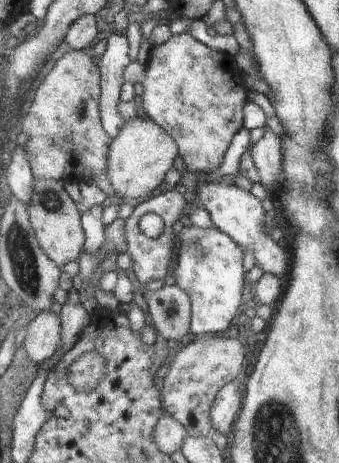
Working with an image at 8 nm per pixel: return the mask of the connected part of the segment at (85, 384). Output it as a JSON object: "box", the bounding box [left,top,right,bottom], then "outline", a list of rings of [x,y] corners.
{"box":[67,353,107,391],"outline":[[[86,353],[71,362],[67,376],[77,391],[91,391],[107,372],[107,360],[98,353]]]}

